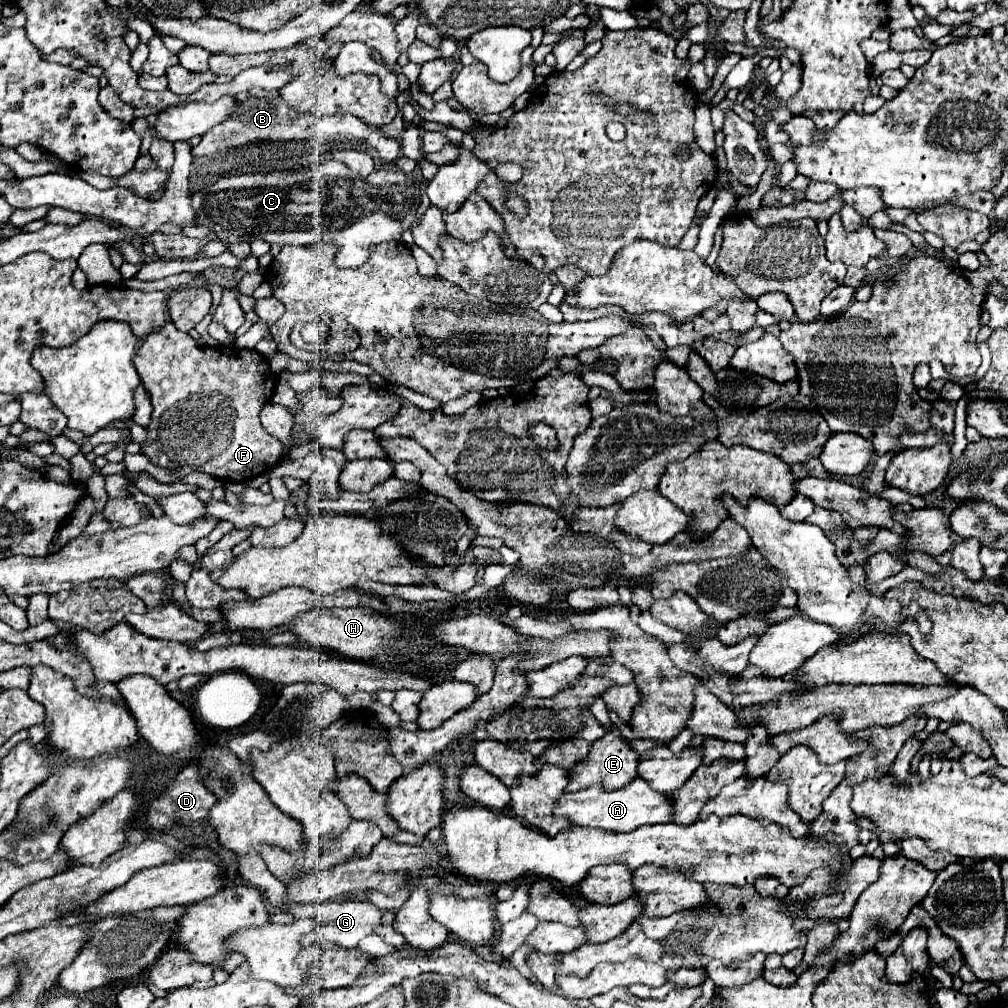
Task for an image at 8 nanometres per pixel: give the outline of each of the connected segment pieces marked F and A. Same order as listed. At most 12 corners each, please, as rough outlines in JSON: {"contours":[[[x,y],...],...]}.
{"contours":[[[167,322],[133,364],[141,454],[175,476],[249,482],[285,444],[259,410],[267,358]],[[635,778],[565,794],[555,816],[575,826],[631,832],[671,822],[667,794]]]}

